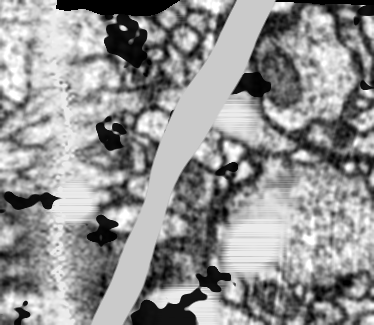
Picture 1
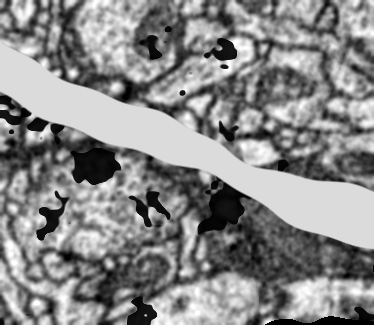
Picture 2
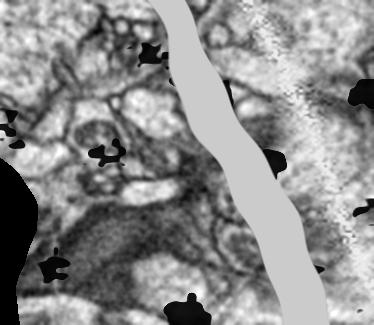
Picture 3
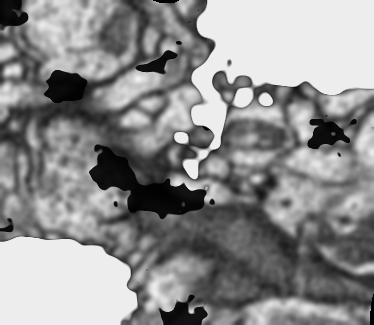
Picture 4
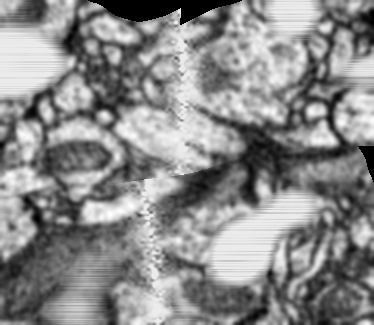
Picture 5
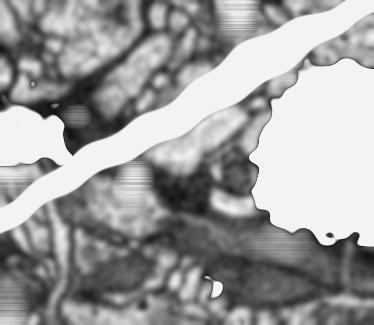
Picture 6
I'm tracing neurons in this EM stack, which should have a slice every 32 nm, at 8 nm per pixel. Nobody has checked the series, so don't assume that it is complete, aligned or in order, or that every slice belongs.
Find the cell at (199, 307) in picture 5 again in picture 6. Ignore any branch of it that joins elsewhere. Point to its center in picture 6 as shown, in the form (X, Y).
(103, 272)

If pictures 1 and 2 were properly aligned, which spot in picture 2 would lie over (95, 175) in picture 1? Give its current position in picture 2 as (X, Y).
(289, 109)

